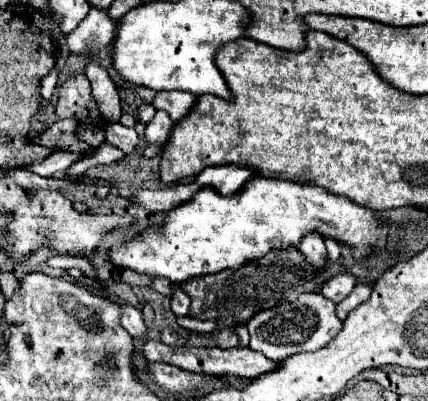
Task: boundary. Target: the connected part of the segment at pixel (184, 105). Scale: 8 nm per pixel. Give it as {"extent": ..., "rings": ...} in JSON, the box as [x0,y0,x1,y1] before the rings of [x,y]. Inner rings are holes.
{"extent":[152,91,196,121],"rings":[[[160,91],[156,93],[152,105],[156,109],[164,109],[172,117],[172,121],[180,121],[194,109],[196,99],[196,95],[186,91]]]}

